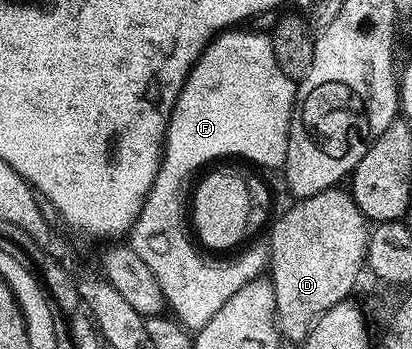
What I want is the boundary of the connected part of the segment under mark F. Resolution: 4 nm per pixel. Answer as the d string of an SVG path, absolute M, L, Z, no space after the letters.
M226 29L213 36L189 70L185 84L181 86L181 92L173 102L173 111L169 114L165 145L161 152L161 167L155 173L155 181L131 228L131 246L135 253L139 253L139 257L143 257L147 269L155 273L155 281L159 281L159 289L163 291L168 310L186 329L200 329L207 325L207 321L211 321L211 317L215 317L215 313L223 309L227 297L239 293L243 285L258 278L269 265L269 245L265 241L247 248L234 263L204 263L200 255L202 252L195 246L187 230L185 182L188 181L189 174L196 167L203 166L208 159L217 159L220 155L242 155L250 164L256 165L259 135L263 131L263 103L275 103L275 75L279 69L279 61L275 61L273 40L268 34L241 30L245 29Z

